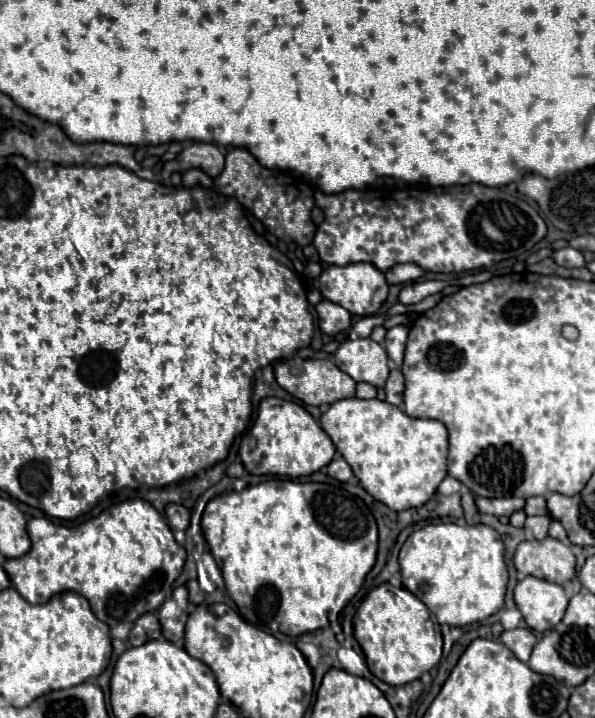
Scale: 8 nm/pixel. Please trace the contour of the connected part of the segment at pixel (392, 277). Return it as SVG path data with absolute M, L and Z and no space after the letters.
M401 263L401 265L395 265L391 267L385 277L387 277L387 283L389 285L399 285L399 283L411 283L411 281L417 281L419 277L423 277L423 269L419 265L413 265L413 263Z

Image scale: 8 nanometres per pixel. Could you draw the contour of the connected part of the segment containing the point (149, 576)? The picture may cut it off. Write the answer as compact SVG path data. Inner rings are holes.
M143 499L111 505L99 517L77 527L57 525L47 517L29 519L27 531L31 539L29 553L3 563L21 597L31 605L39 605L55 593L75 591L89 599L91 611L109 627L133 623L143 613L161 607L165 597L171 595L173 581L187 557L159 511Z

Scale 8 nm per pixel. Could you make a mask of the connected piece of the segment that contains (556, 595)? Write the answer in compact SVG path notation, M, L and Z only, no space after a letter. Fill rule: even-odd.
M525 577L515 587L515 603L525 623L533 631L543 633L563 619L569 599L561 585L537 577Z

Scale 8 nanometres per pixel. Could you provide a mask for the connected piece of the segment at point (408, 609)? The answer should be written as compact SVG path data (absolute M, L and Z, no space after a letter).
M383 583L375 587L353 617L355 639L359 641L369 671L389 685L405 685L431 671L441 659L443 639L437 637L429 609L405 587Z

